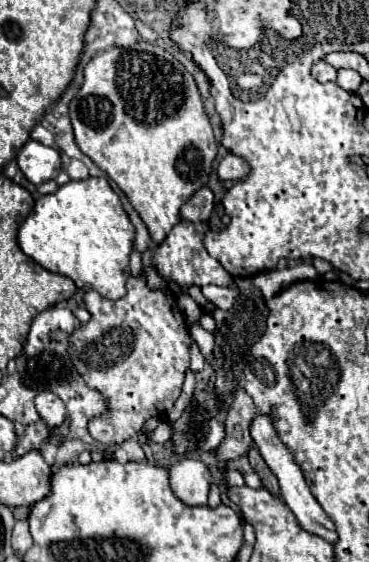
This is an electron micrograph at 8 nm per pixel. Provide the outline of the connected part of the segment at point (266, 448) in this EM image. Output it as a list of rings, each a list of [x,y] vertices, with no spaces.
[[[256,414],[254,420],[252,420],[252,424],[250,424],[250,436],[252,436],[254,444],[258,446],[262,458],[264,458],[266,464],[270,466],[270,470],[276,474],[278,484],[280,484],[282,500],[286,502],[286,506],[288,506],[288,508],[292,510],[292,514],[296,516],[296,522],[298,522],[304,530],[308,530],[308,532],[312,532],[312,534],[318,534],[320,538],[324,538],[324,540],[330,542],[330,544],[336,544],[336,526],[334,526],[332,520],[326,516],[326,512],[320,508],[318,500],[312,496],[310,486],[306,484],[300,466],[296,464],[292,452],[280,442],[280,438],[278,438],[278,434],[276,434],[276,430],[274,430],[274,426],[272,426],[270,416]]]

